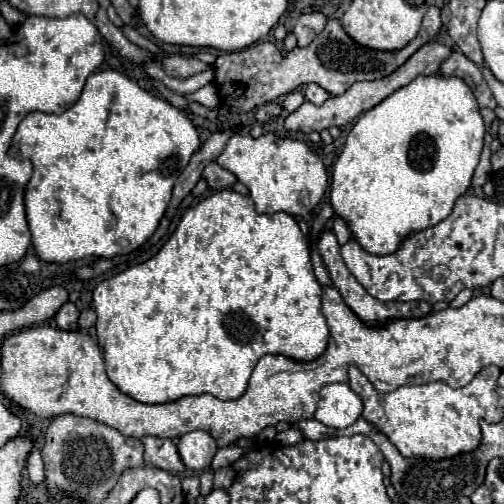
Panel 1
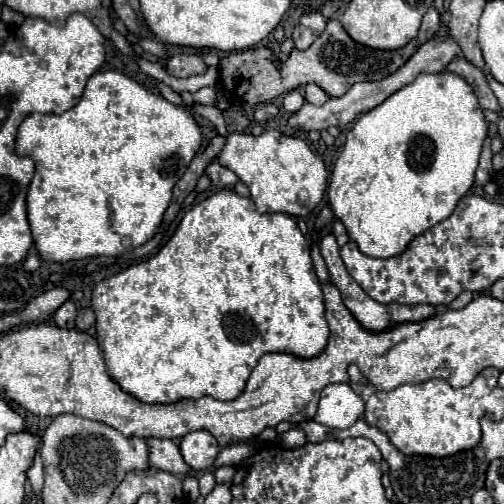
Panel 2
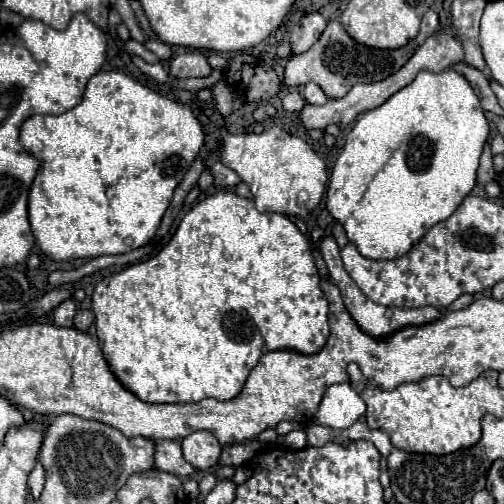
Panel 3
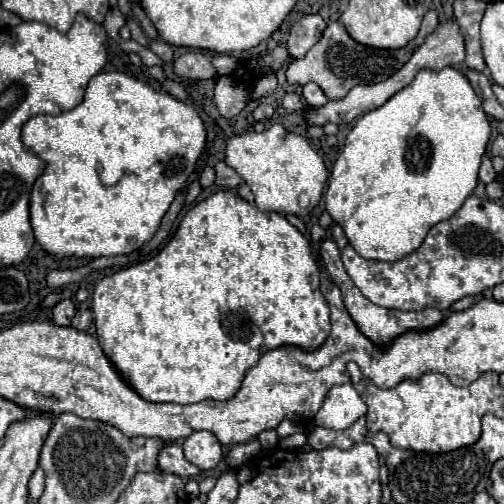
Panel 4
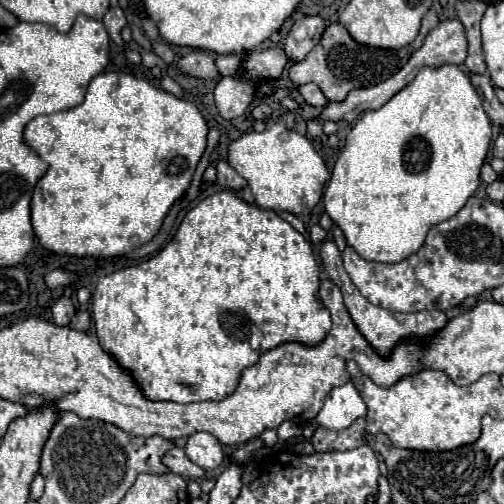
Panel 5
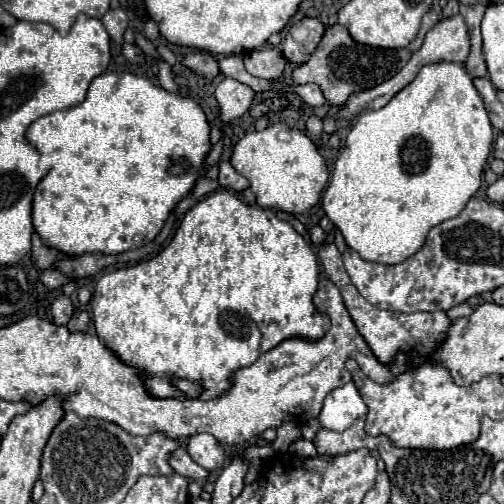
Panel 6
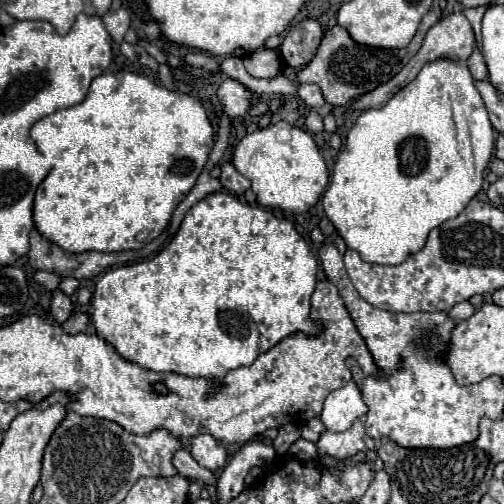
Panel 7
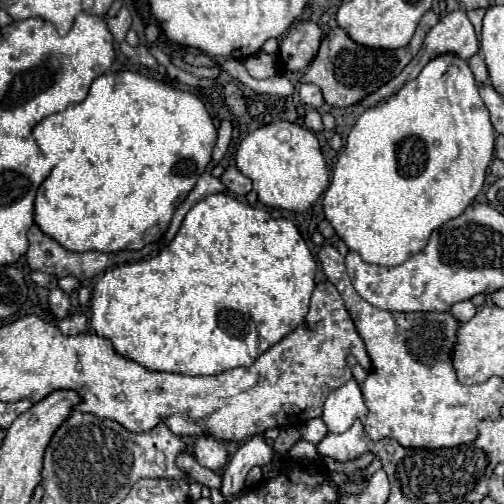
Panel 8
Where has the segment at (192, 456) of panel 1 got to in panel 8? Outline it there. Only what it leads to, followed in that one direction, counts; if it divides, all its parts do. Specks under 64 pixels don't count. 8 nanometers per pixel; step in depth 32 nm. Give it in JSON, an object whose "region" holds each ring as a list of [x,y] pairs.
{"region":[[[198,436],[198,440],[194,442],[194,454],[200,466],[210,468],[214,472],[222,470],[224,464],[228,462],[228,450],[224,446],[222,440],[214,438],[214,436]]]}

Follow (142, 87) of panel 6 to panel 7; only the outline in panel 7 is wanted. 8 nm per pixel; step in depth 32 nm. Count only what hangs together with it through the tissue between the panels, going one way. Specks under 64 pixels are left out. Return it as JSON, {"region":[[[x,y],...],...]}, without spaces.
{"region":[[[108,72],[102,74],[98,78],[92,80],[88,96],[84,98],[84,102],[70,106],[66,110],[58,110],[50,116],[44,116],[42,120],[38,120],[32,130],[30,130],[32,140],[36,142],[38,150],[44,154],[56,154],[54,160],[54,168],[50,170],[50,174],[44,178],[44,182],[38,186],[36,190],[36,198],[34,198],[34,224],[38,228],[38,232],[52,240],[54,244],[58,244],[62,250],[66,252],[88,252],[88,250],[96,250],[96,252],[120,252],[120,250],[140,250],[144,244],[152,242],[154,238],[158,238],[166,228],[168,222],[172,218],[172,212],[176,210],[176,206],[186,198],[186,194],[192,190],[192,186],[196,184],[196,178],[200,176],[204,164],[208,162],[210,150],[214,146],[214,130],[212,124],[208,120],[208,114],[204,110],[204,106],[200,104],[198,98],[178,92],[178,90],[170,90],[166,86],[162,86],[160,82],[154,82],[142,74],[134,74],[134,72]]]}

